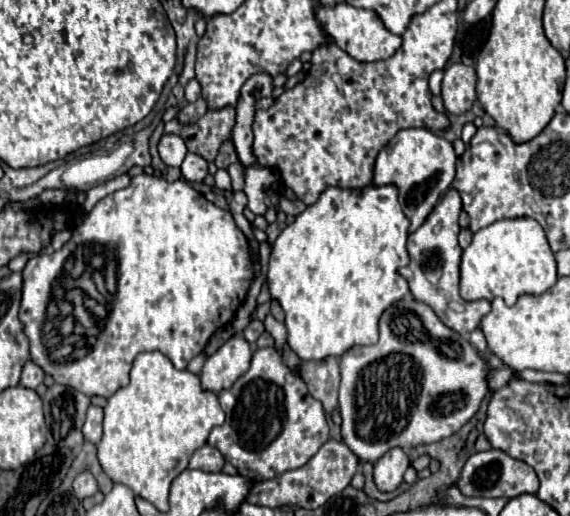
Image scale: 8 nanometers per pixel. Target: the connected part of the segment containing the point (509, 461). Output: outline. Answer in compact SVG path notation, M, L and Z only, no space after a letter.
M487 450L487 452L473 454L467 460L457 486L465 496L485 496L485 498L505 496L505 498L513 498L513 496L519 496L519 494L525 494L525 492L535 494L537 486L539 486L539 478L537 478L535 470L531 466L527 466L525 462L511 458L509 454L505 454L501 450Z

